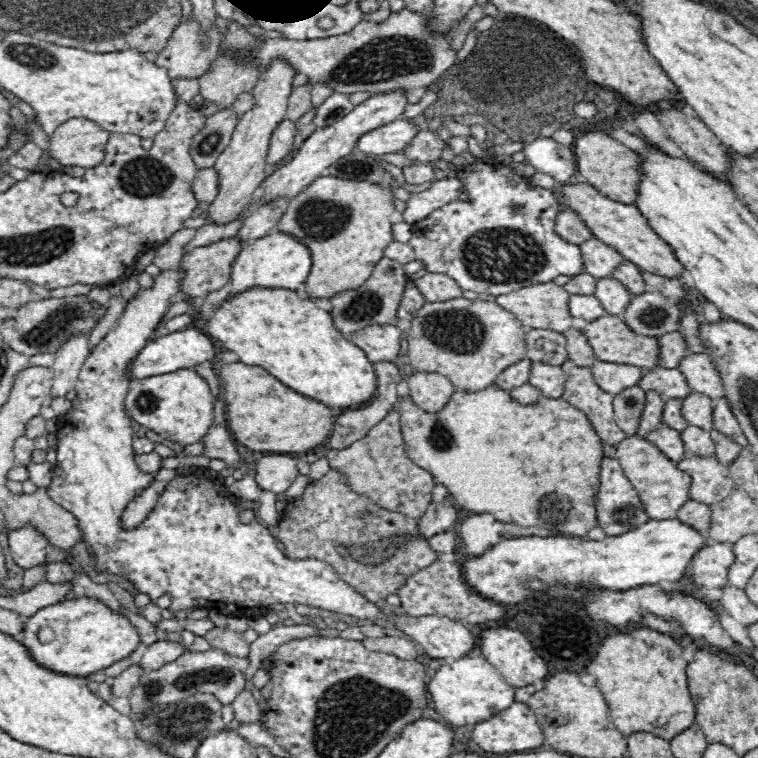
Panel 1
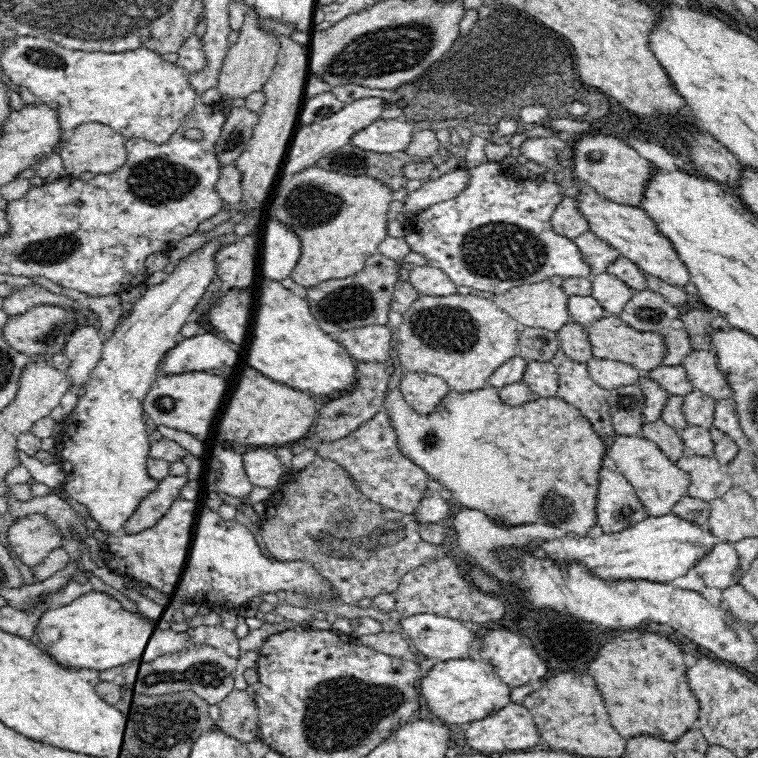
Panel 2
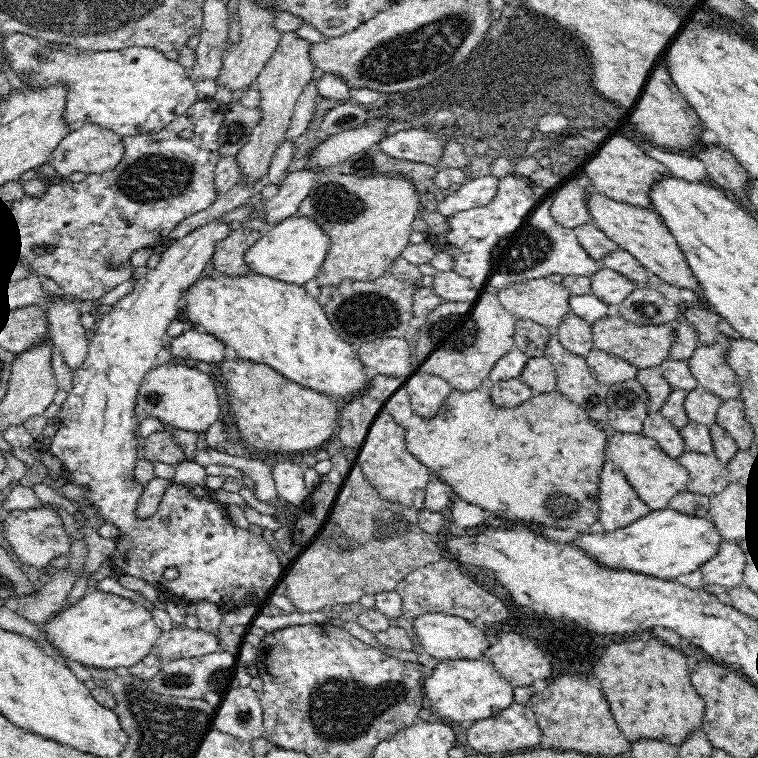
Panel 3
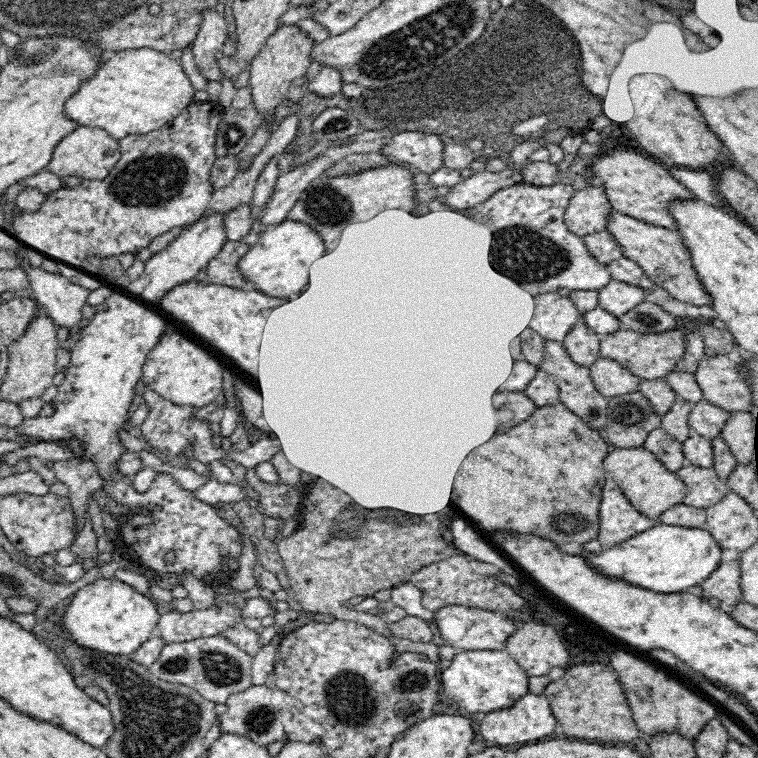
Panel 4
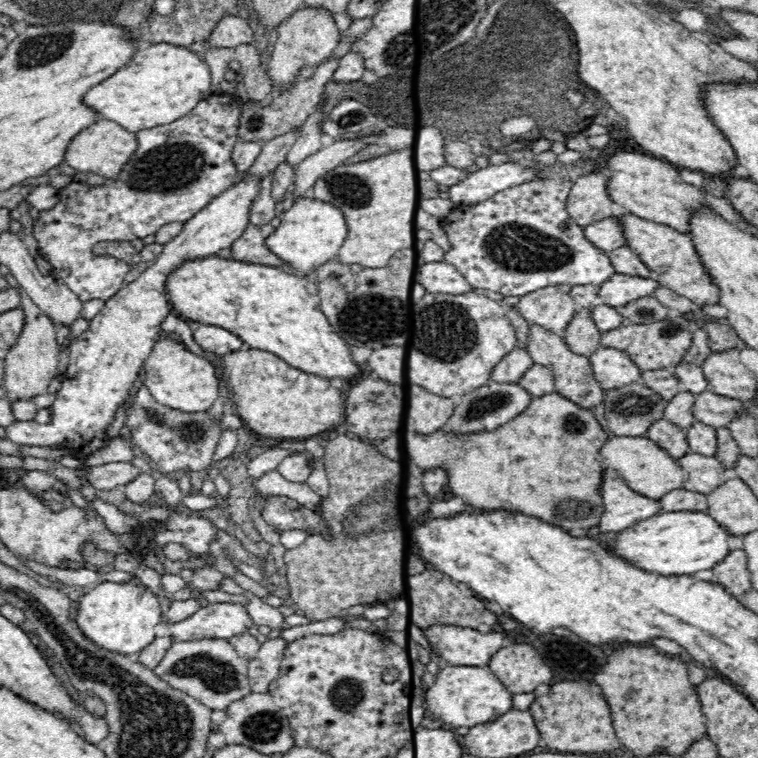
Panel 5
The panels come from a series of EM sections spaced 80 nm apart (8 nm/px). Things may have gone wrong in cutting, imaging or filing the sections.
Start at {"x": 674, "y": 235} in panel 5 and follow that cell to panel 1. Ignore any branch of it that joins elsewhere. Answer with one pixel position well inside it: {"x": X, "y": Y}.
{"x": 621, "y": 225}

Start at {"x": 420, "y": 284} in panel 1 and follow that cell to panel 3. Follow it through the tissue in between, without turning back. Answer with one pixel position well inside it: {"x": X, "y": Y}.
{"x": 451, "y": 286}

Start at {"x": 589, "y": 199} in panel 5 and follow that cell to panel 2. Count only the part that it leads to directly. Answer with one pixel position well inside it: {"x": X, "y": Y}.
{"x": 568, "y": 221}

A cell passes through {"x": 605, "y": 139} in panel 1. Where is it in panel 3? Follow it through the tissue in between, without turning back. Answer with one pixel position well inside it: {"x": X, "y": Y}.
{"x": 620, "y": 170}

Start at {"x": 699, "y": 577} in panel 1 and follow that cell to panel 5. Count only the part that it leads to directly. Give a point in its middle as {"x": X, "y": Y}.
{"x": 732, "y": 573}

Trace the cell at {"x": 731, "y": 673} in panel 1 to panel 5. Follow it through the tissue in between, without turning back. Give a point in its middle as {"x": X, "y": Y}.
{"x": 741, "y": 734}

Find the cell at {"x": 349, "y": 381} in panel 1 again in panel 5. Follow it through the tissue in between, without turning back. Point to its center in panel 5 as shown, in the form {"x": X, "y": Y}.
{"x": 274, "y": 311}

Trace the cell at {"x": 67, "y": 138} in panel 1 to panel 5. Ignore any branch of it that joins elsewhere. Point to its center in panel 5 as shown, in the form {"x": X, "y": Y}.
{"x": 104, "y": 148}

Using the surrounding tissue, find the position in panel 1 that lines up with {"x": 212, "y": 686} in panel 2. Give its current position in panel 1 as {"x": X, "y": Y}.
{"x": 221, "y": 689}

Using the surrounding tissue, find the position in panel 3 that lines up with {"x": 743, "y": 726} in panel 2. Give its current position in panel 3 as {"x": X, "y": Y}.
{"x": 744, "y": 725}

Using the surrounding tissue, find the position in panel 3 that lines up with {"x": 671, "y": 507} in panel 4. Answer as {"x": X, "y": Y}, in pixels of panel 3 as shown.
{"x": 675, "y": 491}

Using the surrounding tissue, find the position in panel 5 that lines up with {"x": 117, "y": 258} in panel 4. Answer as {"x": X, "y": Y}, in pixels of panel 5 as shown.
{"x": 131, "y": 247}

